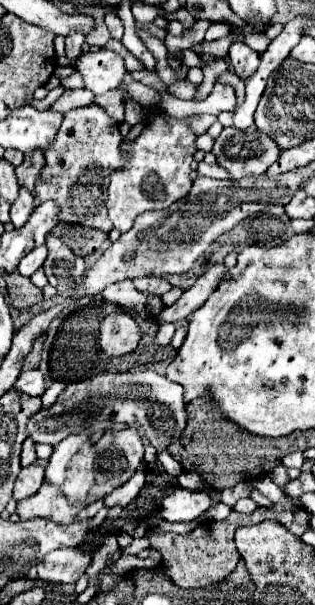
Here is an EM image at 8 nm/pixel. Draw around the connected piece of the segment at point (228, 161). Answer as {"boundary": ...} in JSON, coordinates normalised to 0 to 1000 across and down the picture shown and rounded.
{"boundary":[[[714,210],[702,223],[683,230],[670,253],[689,260],[689,273],[708,276],[733,289],[733,296],[765,296],[784,289],[835,289],[879,266],[892,250],[841,220],[816,217],[810,210],[778,217],[746,210]]]}

